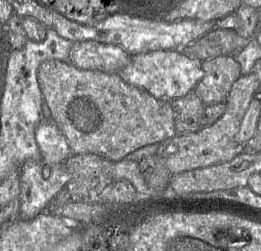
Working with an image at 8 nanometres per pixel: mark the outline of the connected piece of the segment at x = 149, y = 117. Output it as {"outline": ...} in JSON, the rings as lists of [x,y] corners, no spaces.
{"outline":[[[48,60],[39,66],[37,79],[52,119],[63,132],[72,154],[97,154],[117,162],[139,148],[176,136],[171,101],[156,99],[147,91],[127,83],[119,73],[79,69],[70,62]]]}

